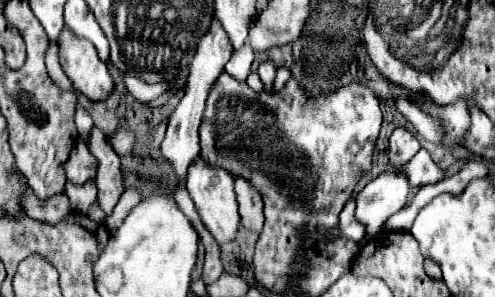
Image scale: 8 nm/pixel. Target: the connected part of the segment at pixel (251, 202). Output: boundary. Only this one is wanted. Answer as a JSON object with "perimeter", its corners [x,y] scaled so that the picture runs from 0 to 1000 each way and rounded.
{"perimeter":[[[477,596],[473,609],[477,630],[477,677],[481,677],[481,710],[489,731],[489,758],[505,778],[525,785],[533,758],[533,724],[529,724],[529,663],[525,650],[489,596]]]}

